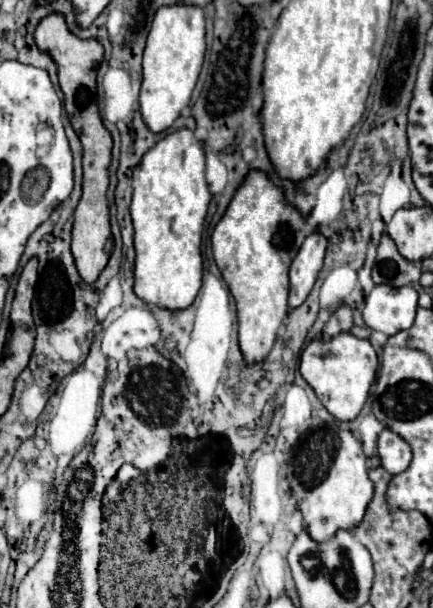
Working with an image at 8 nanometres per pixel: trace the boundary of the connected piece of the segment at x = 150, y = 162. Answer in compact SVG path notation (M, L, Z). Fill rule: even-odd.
M190 129L166 135L136 167L130 203L136 247L134 293L148 305L182 311L194 303L202 285L200 241L210 199L206 157Z

